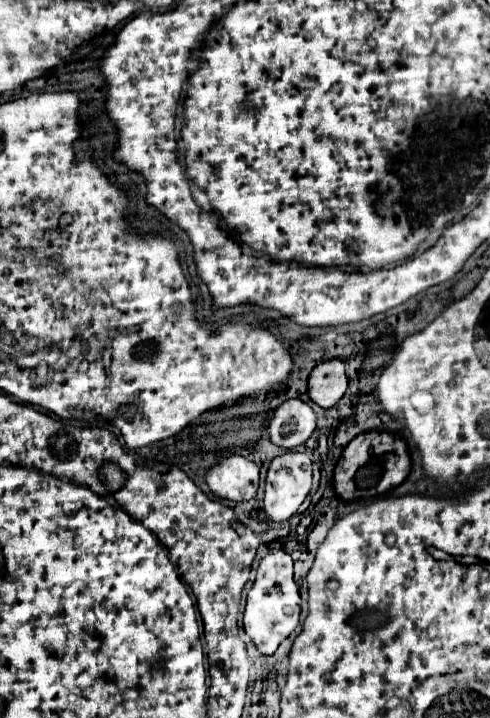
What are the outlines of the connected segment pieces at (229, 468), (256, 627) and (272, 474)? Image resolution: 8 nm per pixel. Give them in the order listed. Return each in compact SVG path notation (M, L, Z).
M228 456L206 472L208 488L226 500L252 500L258 490L258 466L244 456Z
M270 550L258 566L258 576L248 592L244 612L244 632L252 638L252 642L262 654L274 654L280 642L296 630L302 610L300 604L300 592L292 578L292 558L284 550Z
M290 452L290 454L276 456L270 462L265 482L263 503L268 519L272 522L284 522L292 518L300 508L300 504L304 502L304 498L308 496L310 486L312 486L312 462L306 454Z

